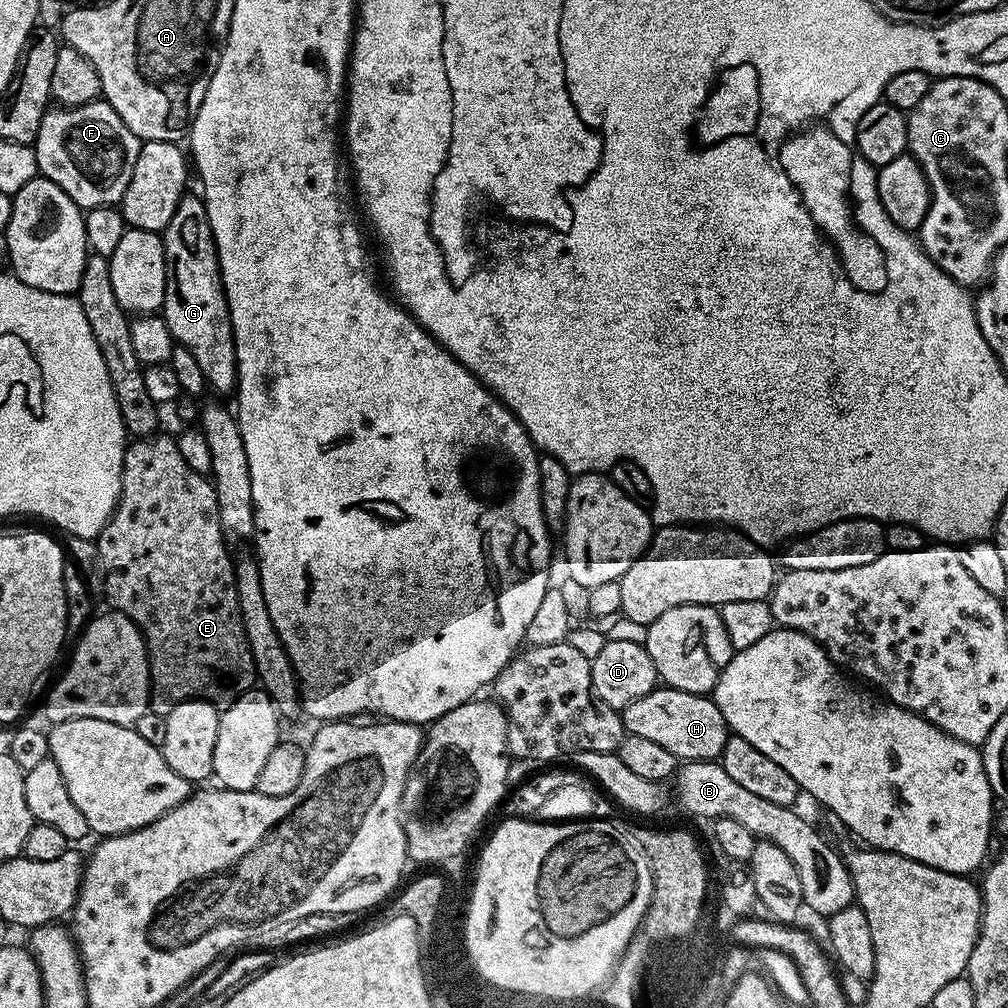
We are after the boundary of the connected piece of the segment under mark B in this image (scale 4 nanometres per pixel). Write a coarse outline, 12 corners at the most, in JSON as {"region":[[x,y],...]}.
{"region":[[719,762],[676,769],[676,800],[782,846],[807,911],[853,907],[843,855],[795,807],[738,786]]}

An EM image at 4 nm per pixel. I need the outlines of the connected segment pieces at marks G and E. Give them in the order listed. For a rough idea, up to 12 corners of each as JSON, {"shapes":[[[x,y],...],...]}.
{"shapes":[[[185,194],[162,231],[173,341],[204,383],[236,387],[208,211]],[[124,449],[98,537],[150,708],[257,683],[211,479]]]}

